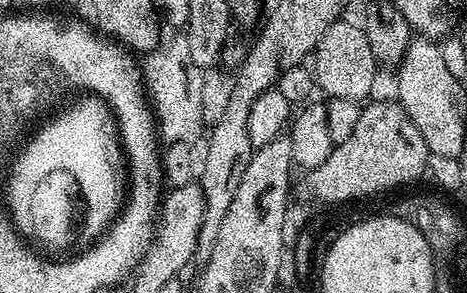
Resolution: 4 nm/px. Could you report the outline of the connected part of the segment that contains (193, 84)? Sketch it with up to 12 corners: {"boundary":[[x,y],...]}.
{"boundary":[[175,33],[142,58],[163,143],[203,137],[203,69]]}

